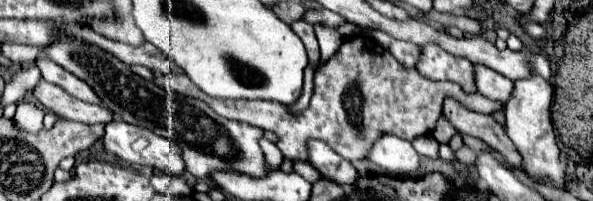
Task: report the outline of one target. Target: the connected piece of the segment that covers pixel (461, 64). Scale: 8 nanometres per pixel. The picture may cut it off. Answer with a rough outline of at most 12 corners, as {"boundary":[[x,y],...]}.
{"boundary":[[426,45],[416,65],[432,81],[476,91],[468,59]]}

